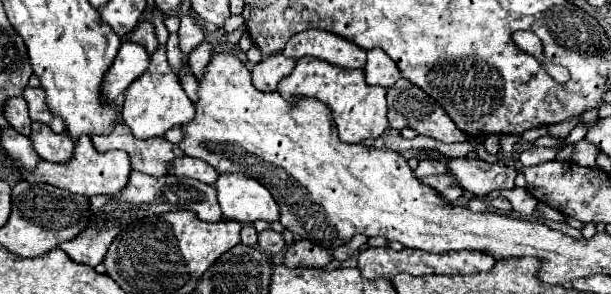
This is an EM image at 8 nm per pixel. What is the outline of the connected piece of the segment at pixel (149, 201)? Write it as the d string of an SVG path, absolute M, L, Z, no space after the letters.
M133 173L129 177L129 185L117 193L117 197L91 197L93 205L93 227L85 229L77 241L65 241L61 249L77 263L85 263L95 267L105 257L105 247L113 241L113 237L137 217L145 215L159 215L167 211L179 211L179 209L191 209L195 211L203 221L219 221L223 219L219 203L217 203L217 189L213 185L189 179L189 177L177 177L177 175L165 175L165 177L151 177L145 173Z

